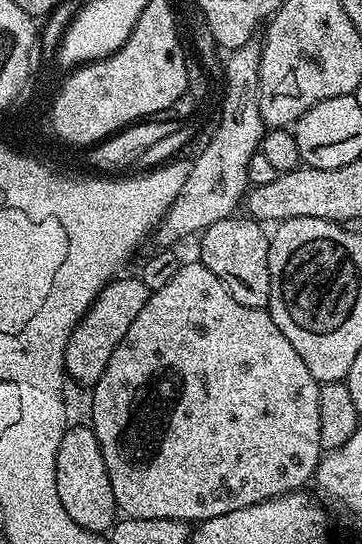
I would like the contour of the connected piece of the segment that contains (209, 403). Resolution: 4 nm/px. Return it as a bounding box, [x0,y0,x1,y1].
[91,261,323,525]

